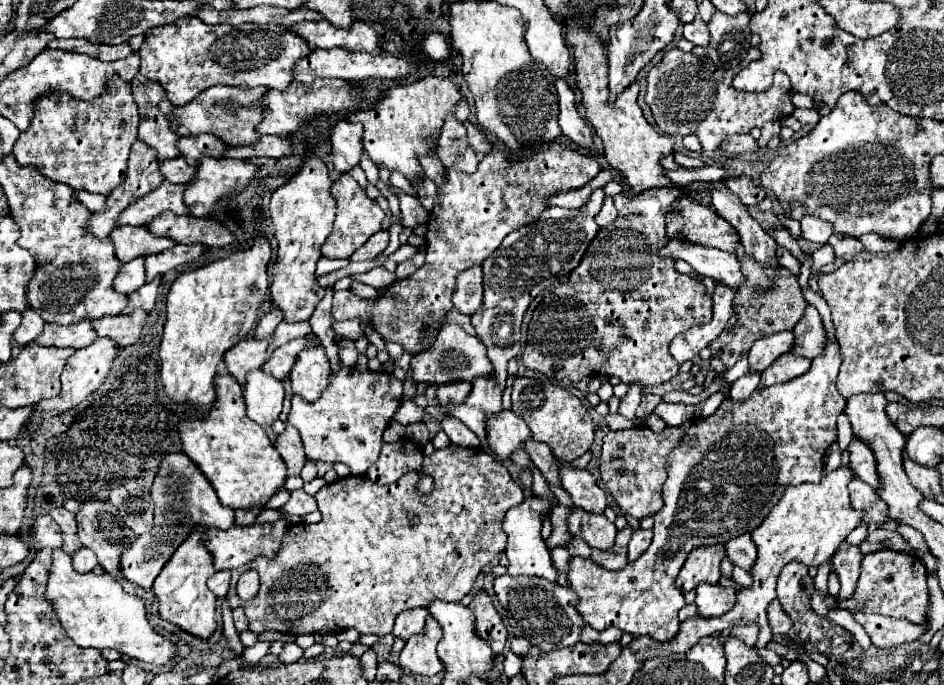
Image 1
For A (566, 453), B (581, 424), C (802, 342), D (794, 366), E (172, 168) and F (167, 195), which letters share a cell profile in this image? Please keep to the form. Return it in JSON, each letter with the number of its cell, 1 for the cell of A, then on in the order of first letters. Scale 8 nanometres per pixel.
{"A":1,"B":1,"C":2,"D":3,"E":4,"F":5}

